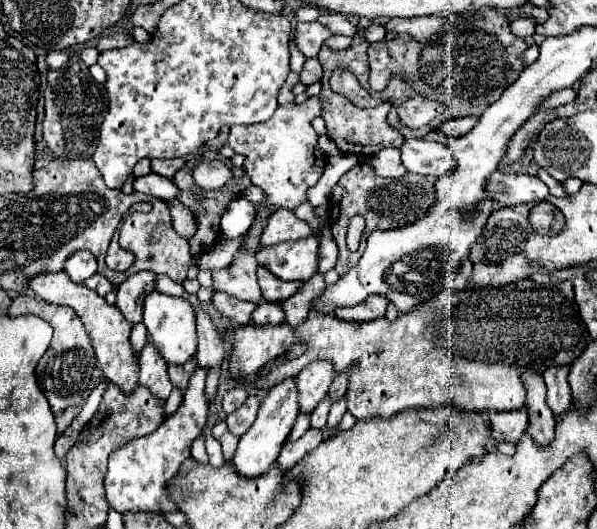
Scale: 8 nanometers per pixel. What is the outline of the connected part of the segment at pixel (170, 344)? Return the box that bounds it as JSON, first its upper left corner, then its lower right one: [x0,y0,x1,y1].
[143,291,197,365]

